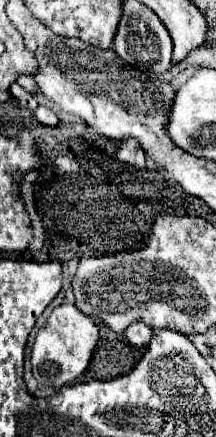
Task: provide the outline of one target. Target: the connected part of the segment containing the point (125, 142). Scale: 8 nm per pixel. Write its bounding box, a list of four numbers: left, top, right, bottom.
[117,138,145,168]

